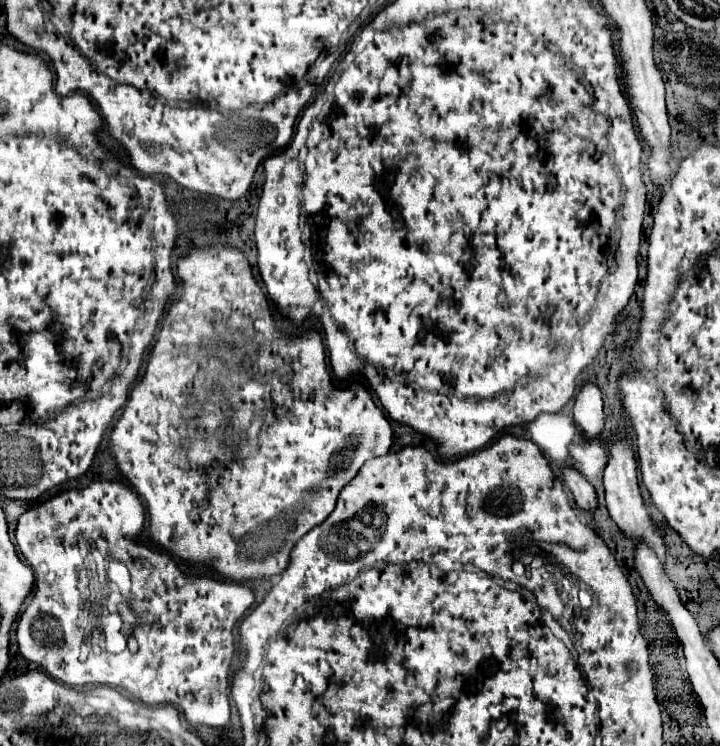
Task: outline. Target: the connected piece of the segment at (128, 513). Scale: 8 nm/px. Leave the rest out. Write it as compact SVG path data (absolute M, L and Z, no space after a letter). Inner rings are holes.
M94 482L86 488L63 491L54 498L24 512L16 526L16 542L22 556L32 566L36 584L26 610L16 624L16 640L26 660L46 668L50 676L62 680L68 686L106 684L124 690L132 698L146 704L172 704L184 710L190 724L206 724L222 728L230 720L230 668L236 656L236 642L232 628L254 604L254 594L248 586L216 580L210 576L184 574L178 560L164 552L156 552L140 542L140 530L144 522L144 508L132 488L120 482ZM84 546L96 548L100 554L112 554L116 560L126 562L132 576L132 590L138 600L138 620L134 638L138 642L136 652L90 652L90 642L84 632L78 630L78 608L84 604L80 592L80 572L84 570Z

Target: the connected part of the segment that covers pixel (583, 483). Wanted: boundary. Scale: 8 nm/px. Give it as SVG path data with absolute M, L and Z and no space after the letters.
M566 466L560 470L560 480L564 486L574 494L574 500L580 508L584 510L594 510L596 508L596 494L592 484L572 466Z

